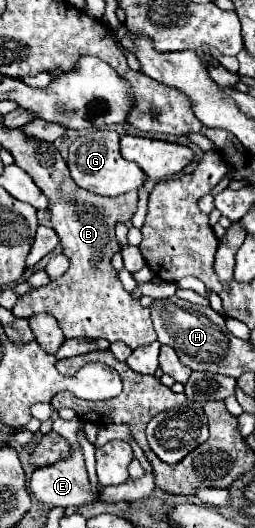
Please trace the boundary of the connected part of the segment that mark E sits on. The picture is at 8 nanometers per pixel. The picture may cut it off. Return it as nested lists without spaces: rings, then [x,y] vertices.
[[[57,419],[57,421],[53,421],[53,431],[59,433],[63,439],[67,439],[67,443],[71,445],[71,457],[61,459],[53,465],[35,469],[35,473],[29,479],[31,495],[37,497],[37,501],[41,501],[47,507],[79,507],[79,505],[89,505],[89,503],[99,501],[101,491],[91,487],[89,475],[87,475],[87,469],[85,469],[85,461],[83,461],[83,449],[81,449],[79,439],[77,439],[79,419],[71,419],[71,421]]]

